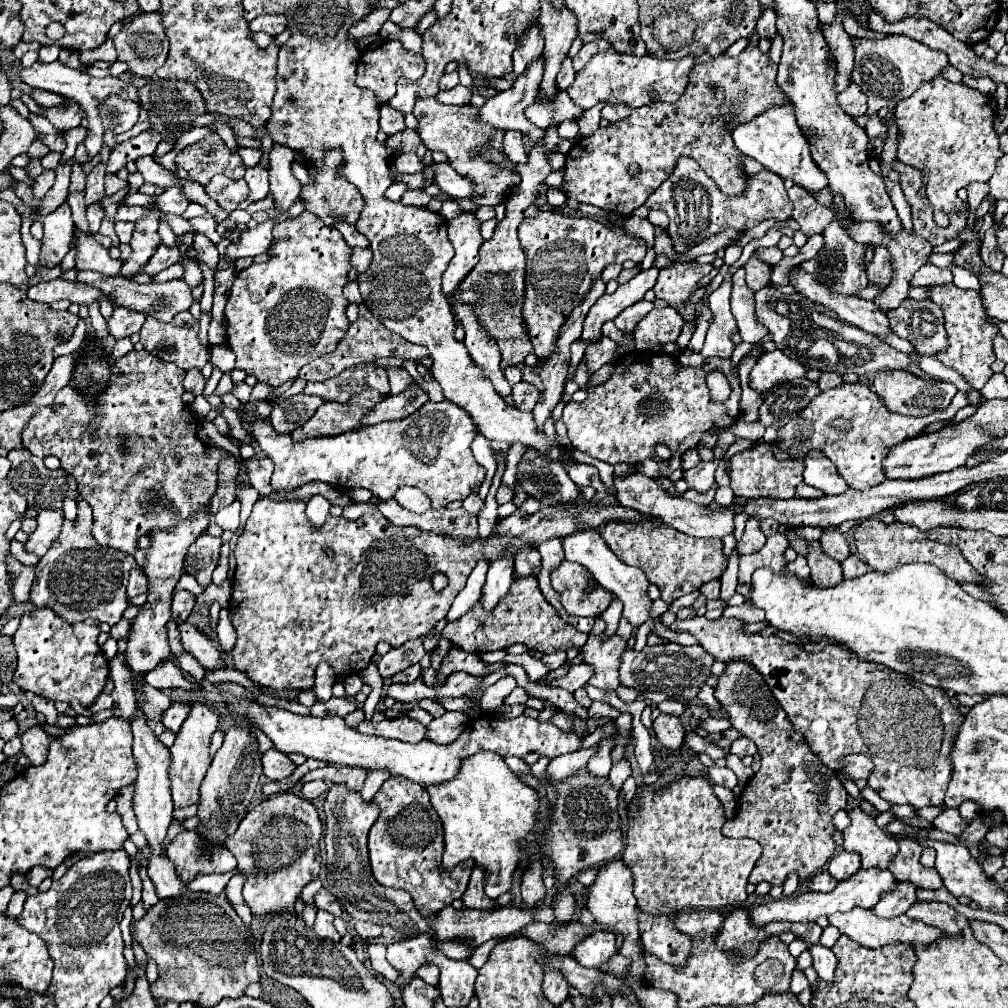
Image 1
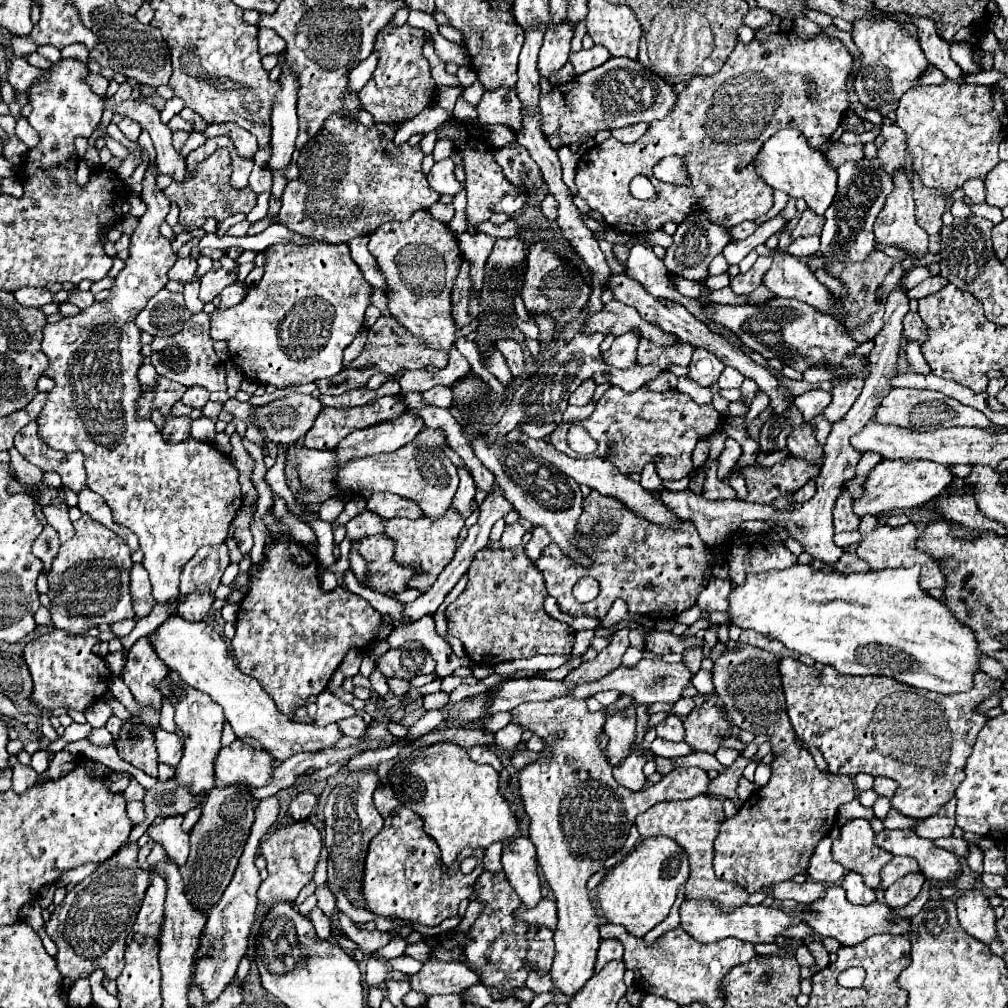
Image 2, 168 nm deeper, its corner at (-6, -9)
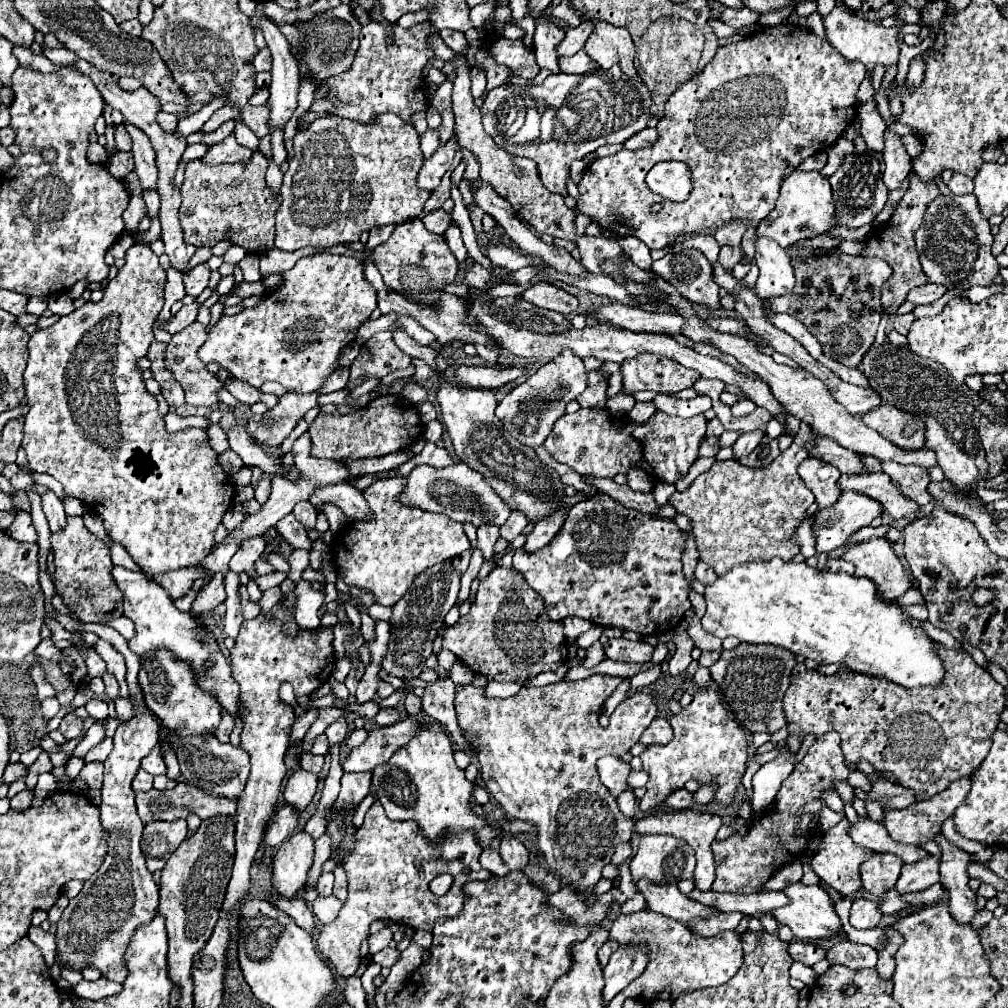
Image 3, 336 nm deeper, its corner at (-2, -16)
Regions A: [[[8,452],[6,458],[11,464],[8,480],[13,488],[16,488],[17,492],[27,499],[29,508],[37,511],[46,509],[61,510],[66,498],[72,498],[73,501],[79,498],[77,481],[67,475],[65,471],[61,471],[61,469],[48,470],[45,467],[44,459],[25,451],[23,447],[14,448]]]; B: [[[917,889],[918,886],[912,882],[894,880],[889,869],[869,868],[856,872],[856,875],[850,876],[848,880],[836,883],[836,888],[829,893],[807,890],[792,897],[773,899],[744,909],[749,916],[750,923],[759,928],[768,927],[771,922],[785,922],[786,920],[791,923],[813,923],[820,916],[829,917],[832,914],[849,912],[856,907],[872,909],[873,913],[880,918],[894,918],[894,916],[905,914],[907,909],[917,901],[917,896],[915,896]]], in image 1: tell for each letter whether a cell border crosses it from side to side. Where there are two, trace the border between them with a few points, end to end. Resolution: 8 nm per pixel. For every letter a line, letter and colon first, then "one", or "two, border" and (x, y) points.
A: one
B: two, border (898, 883), (886, 891), (877, 900), (872, 909)

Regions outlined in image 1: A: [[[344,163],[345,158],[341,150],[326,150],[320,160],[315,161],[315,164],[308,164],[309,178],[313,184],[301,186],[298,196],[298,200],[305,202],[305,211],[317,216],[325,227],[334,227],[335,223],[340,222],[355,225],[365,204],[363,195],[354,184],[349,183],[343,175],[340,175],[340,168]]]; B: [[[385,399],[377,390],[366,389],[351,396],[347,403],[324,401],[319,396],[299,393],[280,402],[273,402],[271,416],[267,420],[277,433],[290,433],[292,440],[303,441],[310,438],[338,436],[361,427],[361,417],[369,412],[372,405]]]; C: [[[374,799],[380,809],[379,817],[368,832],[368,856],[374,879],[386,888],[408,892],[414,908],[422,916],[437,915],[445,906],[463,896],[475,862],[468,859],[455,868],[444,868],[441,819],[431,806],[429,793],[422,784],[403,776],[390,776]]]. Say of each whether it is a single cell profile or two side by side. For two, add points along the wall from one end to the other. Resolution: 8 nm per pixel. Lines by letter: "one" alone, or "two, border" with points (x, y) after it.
A: one
B: two, border (324, 402), (311, 417), (290, 433)
C: one

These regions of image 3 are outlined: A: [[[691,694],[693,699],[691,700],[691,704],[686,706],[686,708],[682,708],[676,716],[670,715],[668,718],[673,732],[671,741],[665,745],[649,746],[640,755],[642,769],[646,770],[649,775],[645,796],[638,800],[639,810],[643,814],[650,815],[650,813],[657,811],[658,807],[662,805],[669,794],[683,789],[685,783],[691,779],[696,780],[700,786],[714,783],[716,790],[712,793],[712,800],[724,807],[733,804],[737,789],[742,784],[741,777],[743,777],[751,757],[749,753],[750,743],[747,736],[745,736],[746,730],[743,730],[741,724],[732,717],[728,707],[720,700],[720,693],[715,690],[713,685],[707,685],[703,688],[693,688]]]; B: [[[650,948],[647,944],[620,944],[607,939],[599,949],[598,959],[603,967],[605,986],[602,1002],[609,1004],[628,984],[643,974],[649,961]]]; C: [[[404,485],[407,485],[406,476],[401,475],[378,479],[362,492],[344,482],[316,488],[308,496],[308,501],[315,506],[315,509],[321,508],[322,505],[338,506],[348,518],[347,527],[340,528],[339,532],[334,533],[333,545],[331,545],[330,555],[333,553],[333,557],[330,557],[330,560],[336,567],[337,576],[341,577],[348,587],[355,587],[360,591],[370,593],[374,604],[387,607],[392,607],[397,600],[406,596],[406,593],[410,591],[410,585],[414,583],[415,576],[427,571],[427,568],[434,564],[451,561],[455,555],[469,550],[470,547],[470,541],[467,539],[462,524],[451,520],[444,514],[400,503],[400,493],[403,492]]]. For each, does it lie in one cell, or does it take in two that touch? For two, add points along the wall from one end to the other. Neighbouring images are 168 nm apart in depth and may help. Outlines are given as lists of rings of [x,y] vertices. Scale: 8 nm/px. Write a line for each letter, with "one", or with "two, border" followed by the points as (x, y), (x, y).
A: one
B: two, border (620, 945), (610, 954), (608, 961), (603, 967)
C: two, border (362, 492), (370, 515), (365, 518), (352, 519), (349, 522)

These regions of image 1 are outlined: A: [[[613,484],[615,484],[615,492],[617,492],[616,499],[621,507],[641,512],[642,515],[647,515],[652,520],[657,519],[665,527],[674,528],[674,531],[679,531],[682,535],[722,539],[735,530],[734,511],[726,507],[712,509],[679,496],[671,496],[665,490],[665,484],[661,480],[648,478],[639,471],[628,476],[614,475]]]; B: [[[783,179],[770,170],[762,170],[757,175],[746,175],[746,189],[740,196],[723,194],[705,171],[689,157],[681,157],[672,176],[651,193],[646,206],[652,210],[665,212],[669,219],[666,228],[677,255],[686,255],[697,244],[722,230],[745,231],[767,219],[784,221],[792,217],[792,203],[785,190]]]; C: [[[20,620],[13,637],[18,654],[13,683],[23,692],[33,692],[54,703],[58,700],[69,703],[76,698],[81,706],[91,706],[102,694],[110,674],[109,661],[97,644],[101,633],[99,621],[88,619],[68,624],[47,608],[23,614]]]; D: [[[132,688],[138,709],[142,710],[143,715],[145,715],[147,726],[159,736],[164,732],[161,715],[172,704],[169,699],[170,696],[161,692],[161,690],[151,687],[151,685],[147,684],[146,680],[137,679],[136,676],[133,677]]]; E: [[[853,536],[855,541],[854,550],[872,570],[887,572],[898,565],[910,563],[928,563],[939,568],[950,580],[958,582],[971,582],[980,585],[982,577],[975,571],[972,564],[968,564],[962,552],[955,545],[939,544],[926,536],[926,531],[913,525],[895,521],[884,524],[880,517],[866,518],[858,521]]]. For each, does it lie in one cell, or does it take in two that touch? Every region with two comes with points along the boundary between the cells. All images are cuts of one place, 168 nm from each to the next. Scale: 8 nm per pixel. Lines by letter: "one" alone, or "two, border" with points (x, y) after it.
A: one
B: one
C: one
D: one
E: one

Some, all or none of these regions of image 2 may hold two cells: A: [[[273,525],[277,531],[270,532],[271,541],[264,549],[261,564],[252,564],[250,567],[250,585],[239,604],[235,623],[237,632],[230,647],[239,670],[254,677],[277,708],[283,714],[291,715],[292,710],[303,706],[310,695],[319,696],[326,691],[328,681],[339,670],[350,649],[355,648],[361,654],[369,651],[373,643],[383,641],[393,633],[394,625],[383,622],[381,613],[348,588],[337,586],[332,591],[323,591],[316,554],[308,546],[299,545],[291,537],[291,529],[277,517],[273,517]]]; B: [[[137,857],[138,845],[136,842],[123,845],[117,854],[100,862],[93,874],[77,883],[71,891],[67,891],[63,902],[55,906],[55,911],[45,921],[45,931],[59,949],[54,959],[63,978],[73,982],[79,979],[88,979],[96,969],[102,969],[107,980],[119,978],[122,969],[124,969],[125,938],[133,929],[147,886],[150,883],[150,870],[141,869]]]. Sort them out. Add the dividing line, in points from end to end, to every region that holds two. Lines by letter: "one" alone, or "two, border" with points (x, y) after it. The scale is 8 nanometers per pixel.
A: one
B: one

